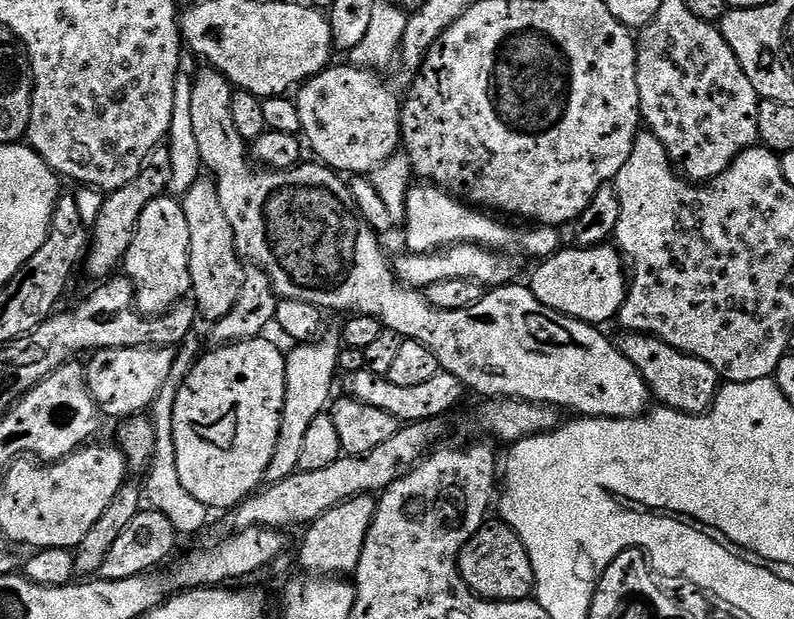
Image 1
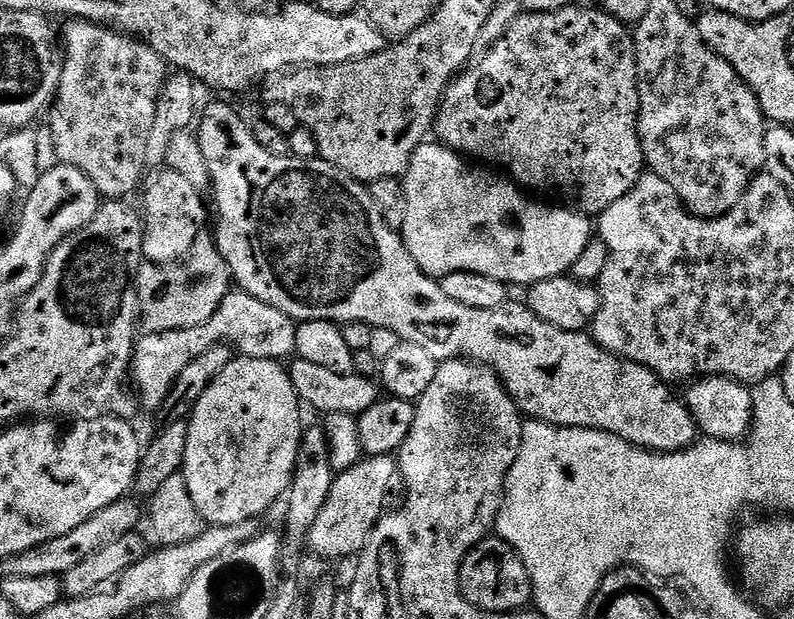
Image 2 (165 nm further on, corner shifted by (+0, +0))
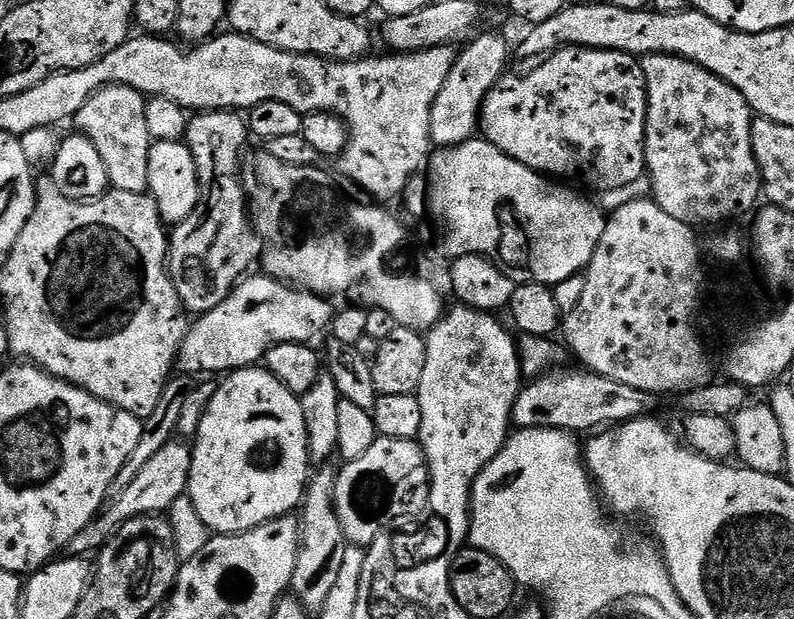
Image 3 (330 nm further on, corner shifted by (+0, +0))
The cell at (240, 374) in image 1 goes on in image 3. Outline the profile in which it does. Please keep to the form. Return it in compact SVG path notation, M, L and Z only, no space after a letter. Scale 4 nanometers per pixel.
M263 366L240 368L237 372L227 373L221 380L224 381L219 381L216 384L214 398L210 398L210 406L206 406L206 414L198 426L194 443L191 445L192 465L190 466L190 478L188 479L186 494L194 502L194 510L198 510L198 518L202 518L202 522L206 522L209 533L231 534L233 532L248 532L250 529L262 526L266 522L277 520L279 516L295 513L301 507L310 479L306 418L302 418L300 397L295 396L290 390L286 390L286 386L282 386L282 382L278 382L278 378L274 378L274 374L270 374L267 368Z

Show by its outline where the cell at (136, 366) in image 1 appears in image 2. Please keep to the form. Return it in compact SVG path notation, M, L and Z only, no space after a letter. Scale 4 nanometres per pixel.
M229 290L222 298L222 306L202 326L190 326L190 330L170 330L169 332L150 332L141 335L132 352L130 384L141 409L157 410L166 402L171 388L178 381L190 362L204 352L219 344L231 346L240 356L254 356L267 360L283 361L296 350L297 321L292 320L282 310L258 302L248 292Z

